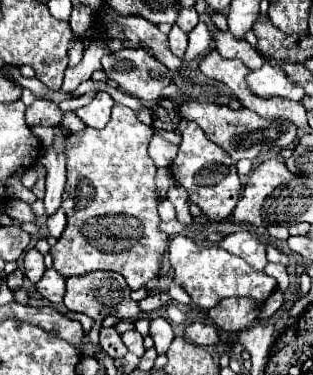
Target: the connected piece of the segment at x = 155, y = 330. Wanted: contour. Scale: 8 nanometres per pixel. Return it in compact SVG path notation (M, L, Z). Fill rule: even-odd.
M154 318L150 324L150 336L154 338L158 354L166 354L170 342L174 340L174 330L166 318Z

